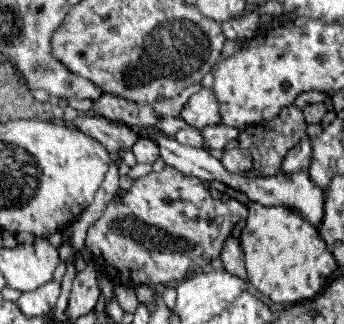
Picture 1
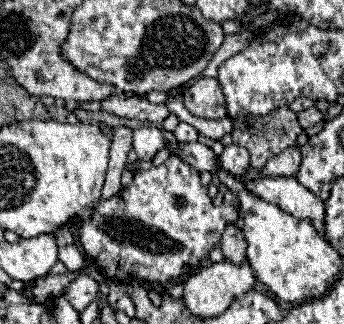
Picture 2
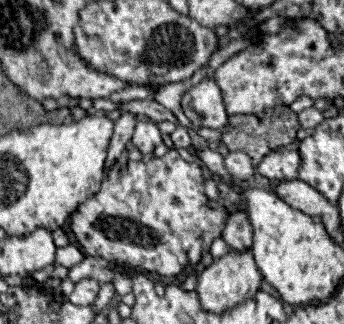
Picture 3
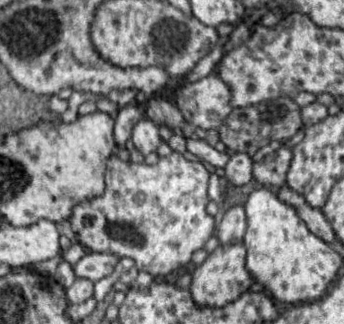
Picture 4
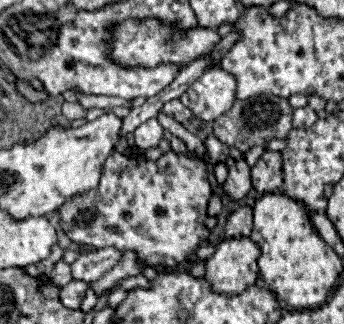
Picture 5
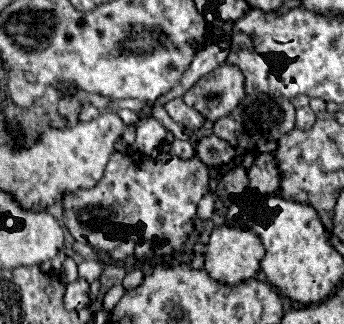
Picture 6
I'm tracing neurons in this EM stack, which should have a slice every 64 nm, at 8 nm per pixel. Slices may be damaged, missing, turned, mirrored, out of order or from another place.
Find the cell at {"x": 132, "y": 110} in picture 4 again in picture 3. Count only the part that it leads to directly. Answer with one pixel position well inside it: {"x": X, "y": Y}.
{"x": 124, "y": 126}

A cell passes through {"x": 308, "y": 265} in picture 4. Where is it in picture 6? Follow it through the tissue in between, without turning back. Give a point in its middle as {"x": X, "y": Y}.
{"x": 298, "y": 259}

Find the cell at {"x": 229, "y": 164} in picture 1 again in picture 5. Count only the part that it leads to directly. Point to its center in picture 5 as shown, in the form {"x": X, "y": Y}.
{"x": 239, "y": 182}

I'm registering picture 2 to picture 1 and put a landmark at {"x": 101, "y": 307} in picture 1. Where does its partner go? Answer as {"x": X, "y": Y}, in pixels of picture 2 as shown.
{"x": 100, "y": 310}

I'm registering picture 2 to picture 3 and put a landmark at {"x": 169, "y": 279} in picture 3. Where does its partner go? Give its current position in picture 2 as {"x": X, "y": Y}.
{"x": 161, "y": 279}

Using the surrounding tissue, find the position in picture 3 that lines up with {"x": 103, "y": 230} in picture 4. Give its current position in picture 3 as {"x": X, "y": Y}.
{"x": 98, "y": 227}

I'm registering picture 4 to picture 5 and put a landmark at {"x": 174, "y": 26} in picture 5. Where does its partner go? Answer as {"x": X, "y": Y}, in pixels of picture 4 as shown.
{"x": 171, "y": 18}

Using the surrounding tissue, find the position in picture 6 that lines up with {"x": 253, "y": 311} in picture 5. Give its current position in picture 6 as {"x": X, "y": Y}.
{"x": 252, "y": 309}

